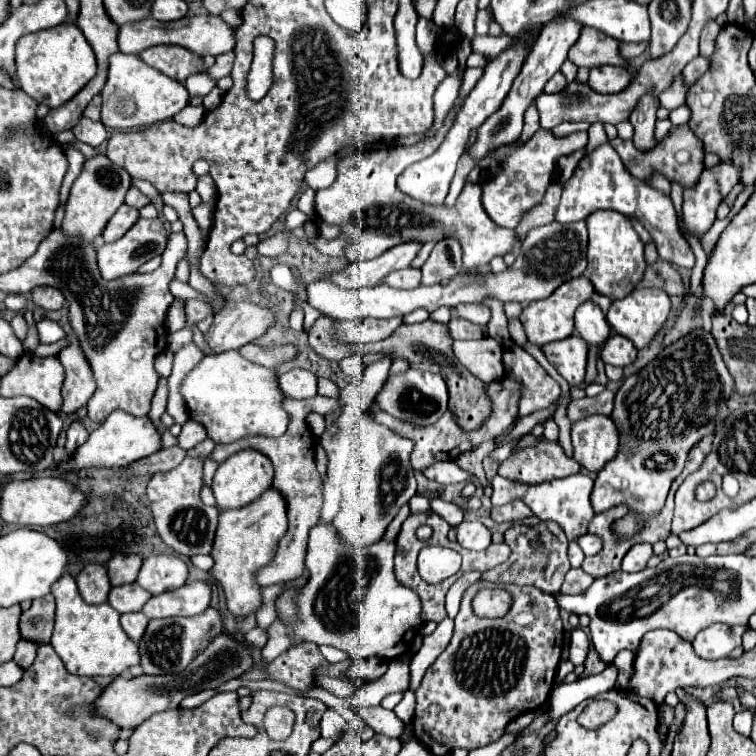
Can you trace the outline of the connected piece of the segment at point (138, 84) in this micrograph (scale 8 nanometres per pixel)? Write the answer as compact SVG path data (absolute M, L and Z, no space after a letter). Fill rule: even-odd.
M114 53L108 61L108 79L102 95L102 123L110 129L140 129L150 127L160 121L172 119L176 113L180 113L188 105L188 91L182 83L176 79L144 65L144 61L138 59L138 55L126 55L126 53Z

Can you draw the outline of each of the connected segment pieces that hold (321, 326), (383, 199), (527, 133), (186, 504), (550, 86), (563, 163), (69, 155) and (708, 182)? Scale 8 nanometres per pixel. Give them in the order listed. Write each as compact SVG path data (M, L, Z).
M322 317L308 331L308 337L310 337L310 345L312 345L312 349L316 349L316 353L320 353L326 359L340 361L340 359L352 355L356 349L352 345L336 345L336 341L332 341L332 325L334 325L332 319Z
M484 67L480 69L466 69L464 73L464 81L462 81L462 87L460 87L460 95L458 99L454 101L454 107L450 109L446 121L444 121L444 127L436 131L434 137L428 137L416 145L410 145L410 147L392 147L392 149L380 149L380 151L370 151L370 153L354 153L354 155L348 155L348 157L342 157L340 163L338 163L338 177L336 181L328 187L328 189L320 189L316 191L316 215L318 219L322 219L324 223L328 225L338 225L342 235L348 239L348 245L346 245L346 257L350 261L366 261L366 259L374 259L378 255L382 255L384 251L400 245L400 243L408 243L408 241L416 241L416 243L428 243L428 241L444 241L444 239L456 239L462 247L462 265L464 269L480 269L480 267L486 267L490 263L492 257L496 255L506 255L514 249L514 243L516 243L516 235L514 231L510 229L500 229L496 223L492 223L492 219L486 217L484 213L484 207L482 207L482 201L480 201L480 185L478 183L466 183L460 197L456 199L456 205L454 207L446 207L446 205L426 205L422 201L416 201L412 197L408 197L406 193L402 193L398 187L396 187L396 177L398 173L402 173L410 163L414 161L420 161L424 157L430 157L438 147L440 143L444 141L446 133L450 131L450 127L454 125L454 119L456 119L456 113L460 111L460 105L464 103L466 95L474 89L474 85L478 83L480 75L484 73Z
M532 101L532 105L526 109L524 113L524 131L520 135L520 143L528 141L536 131L540 129L540 123L538 123L538 109L536 109L536 101Z
M186 457L178 467L166 473L156 473L148 483L148 499L154 515L156 533L168 547L186 557L210 555L214 533L218 527L218 509L206 507L200 499L202 465L202 459Z
M558 71L556 75L552 75L550 77L550 81L546 83L546 87L544 87L544 93L560 93L560 91L564 91L564 87L566 87L568 83L566 83L566 77Z
M582 147L580 151L576 151L576 153L572 153L572 155L563 156L558 160L557 167L559 169L560 183L564 183L564 181L572 177L578 161L580 161L584 155L586 155L586 147Z
M68 149L68 151L66 151L66 159L68 159L70 167L68 167L68 171L66 171L66 175L64 175L64 181L62 181L62 189L60 189L60 205L66 203L68 191L70 191L72 183L74 183L74 179L80 175L82 165L84 165L84 161L86 161L84 155L82 155L78 149Z
M720 161L716 167L704 169L696 185L684 187L680 221L690 235L702 237L712 227L718 205L740 183L740 169L732 161Z

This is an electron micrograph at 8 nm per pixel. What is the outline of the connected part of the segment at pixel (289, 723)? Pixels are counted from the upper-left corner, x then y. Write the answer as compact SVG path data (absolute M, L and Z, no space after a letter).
M272 707L264 715L264 729L274 741L284 741L292 733L294 713L288 707Z

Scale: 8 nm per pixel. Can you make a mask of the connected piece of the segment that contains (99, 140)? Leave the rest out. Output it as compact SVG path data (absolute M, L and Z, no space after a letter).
M86 117L80 119L80 125L76 125L76 129L72 129L76 139L86 143L86 145L92 145L92 147L100 147L104 141L106 141L106 129L102 123L96 123L96 121L88 121Z

